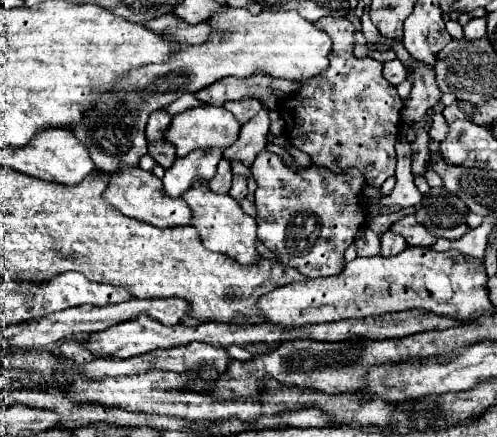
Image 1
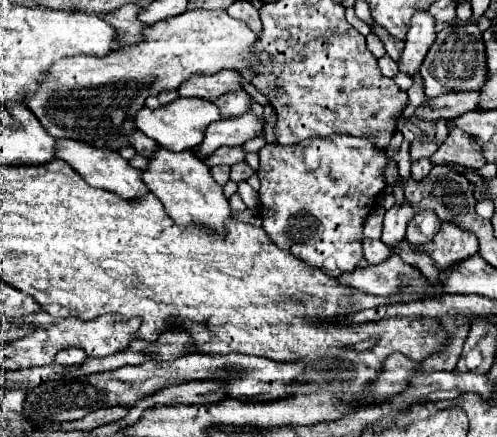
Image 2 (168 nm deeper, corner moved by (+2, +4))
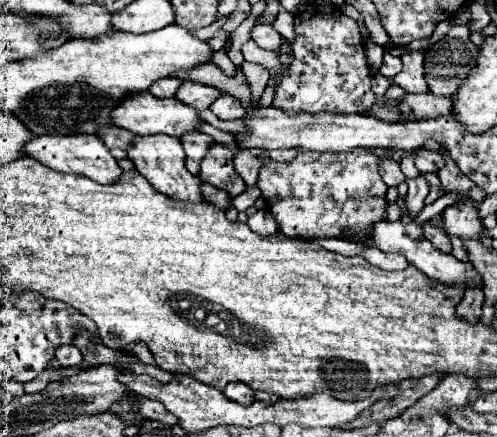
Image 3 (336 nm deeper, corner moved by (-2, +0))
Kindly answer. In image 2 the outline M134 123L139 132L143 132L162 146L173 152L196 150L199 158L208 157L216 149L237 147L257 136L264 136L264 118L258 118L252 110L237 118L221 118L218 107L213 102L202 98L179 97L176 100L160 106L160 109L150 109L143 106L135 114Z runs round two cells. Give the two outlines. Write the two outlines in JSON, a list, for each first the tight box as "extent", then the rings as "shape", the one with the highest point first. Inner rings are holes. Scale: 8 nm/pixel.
[{"extent":[134,97,221,152],"shape":[[[179,97],[176,100],[160,106],[160,109],[150,109],[143,106],[135,114],[134,123],[139,132],[143,132],[162,146],[173,152],[193,151],[199,143],[204,141],[205,130],[211,124],[221,120],[218,107],[213,102],[202,98]]]},{"extent":[195,110,264,158],"shape":[[[252,110],[237,118],[221,118],[205,130],[204,141],[195,147],[199,158],[208,157],[216,149],[237,147],[257,136],[264,136],[264,118],[258,118]]]}]

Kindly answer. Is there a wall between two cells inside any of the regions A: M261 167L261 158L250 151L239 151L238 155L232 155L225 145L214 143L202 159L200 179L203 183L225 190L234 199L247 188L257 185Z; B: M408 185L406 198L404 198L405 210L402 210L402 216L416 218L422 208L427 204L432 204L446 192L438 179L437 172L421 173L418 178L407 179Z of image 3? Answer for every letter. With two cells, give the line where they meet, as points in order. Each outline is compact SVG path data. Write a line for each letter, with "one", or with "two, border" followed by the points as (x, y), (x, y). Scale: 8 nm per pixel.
A: two, border (235, 155), (232, 158), (234, 168), (247, 187)
B: two, border (422, 175), (428, 187), (425, 196), (426, 204)

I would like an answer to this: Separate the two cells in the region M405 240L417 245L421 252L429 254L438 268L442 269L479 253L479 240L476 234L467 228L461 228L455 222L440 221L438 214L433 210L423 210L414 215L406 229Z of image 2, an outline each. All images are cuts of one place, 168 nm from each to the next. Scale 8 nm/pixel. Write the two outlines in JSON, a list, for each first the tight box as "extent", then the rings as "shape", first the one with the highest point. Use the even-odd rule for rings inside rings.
[{"extent":[405,210,442,245],"shape":[[[423,210],[414,215],[406,229],[405,240],[415,245],[430,243],[440,230],[442,221],[433,210]]]},{"extent":[418,221,479,269],"shape":[[[442,221],[432,241],[419,245],[418,249],[429,254],[438,268],[446,269],[479,253],[479,240],[467,228],[461,228],[455,222]]]}]

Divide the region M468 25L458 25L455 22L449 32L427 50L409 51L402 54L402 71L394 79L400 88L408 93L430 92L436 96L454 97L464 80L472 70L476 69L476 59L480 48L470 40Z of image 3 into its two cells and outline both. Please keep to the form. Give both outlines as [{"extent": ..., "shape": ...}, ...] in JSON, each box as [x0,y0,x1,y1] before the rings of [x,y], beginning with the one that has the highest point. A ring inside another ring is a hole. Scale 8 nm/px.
[{"extent":[424,22,480,97],"shape":[[[455,22],[444,38],[440,38],[438,42],[425,50],[424,76],[431,94],[454,97],[470,72],[476,69],[476,59],[478,59],[480,48],[470,40],[470,32],[468,25],[458,25]]]},{"extent":[393,49,429,93],"shape":[[[423,49],[402,54],[402,71],[393,78],[394,83],[408,93],[428,92],[429,86],[424,76],[424,59],[425,51]]]}]

